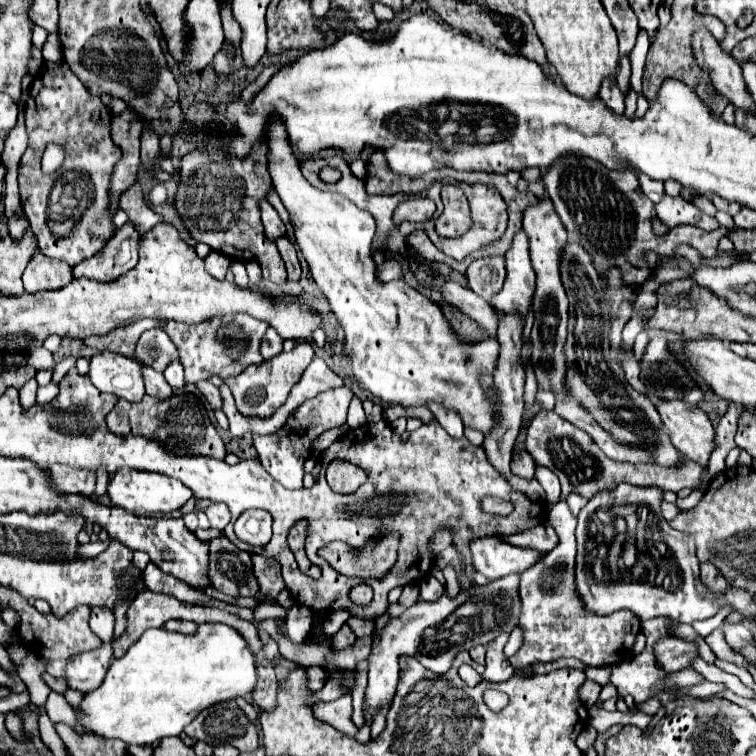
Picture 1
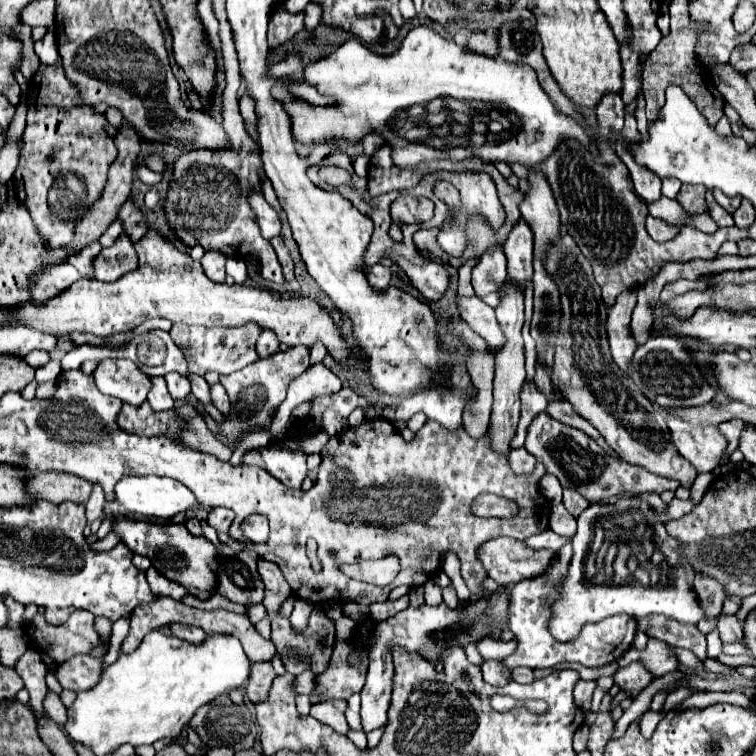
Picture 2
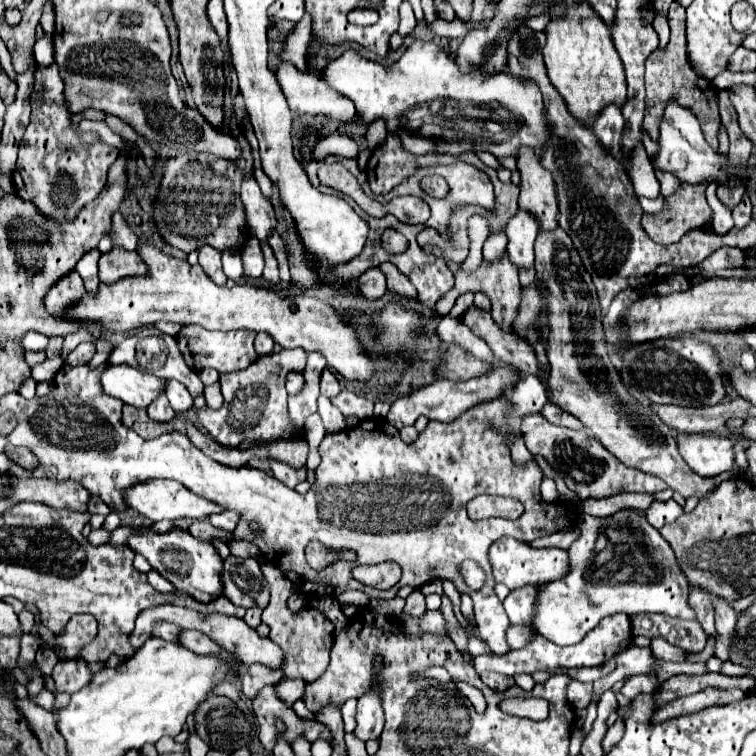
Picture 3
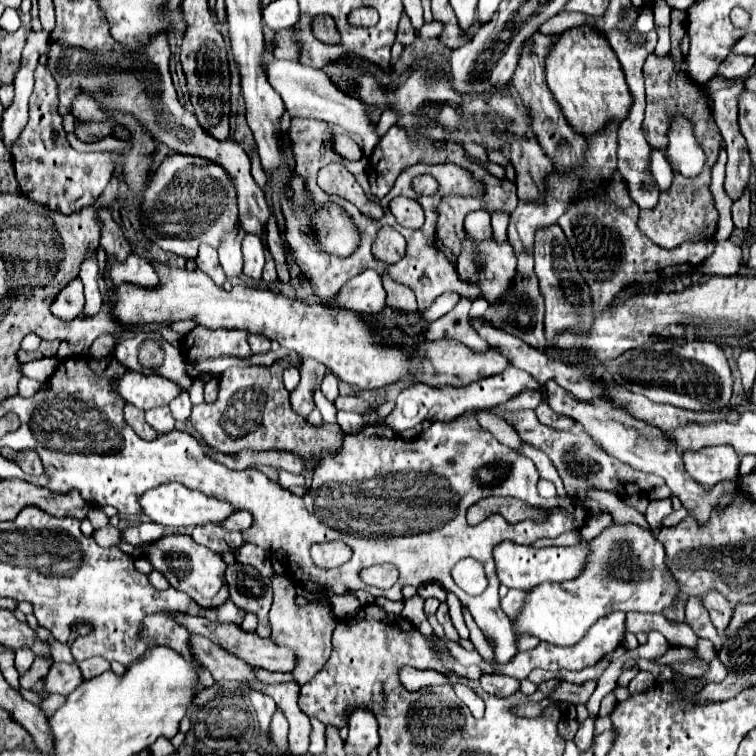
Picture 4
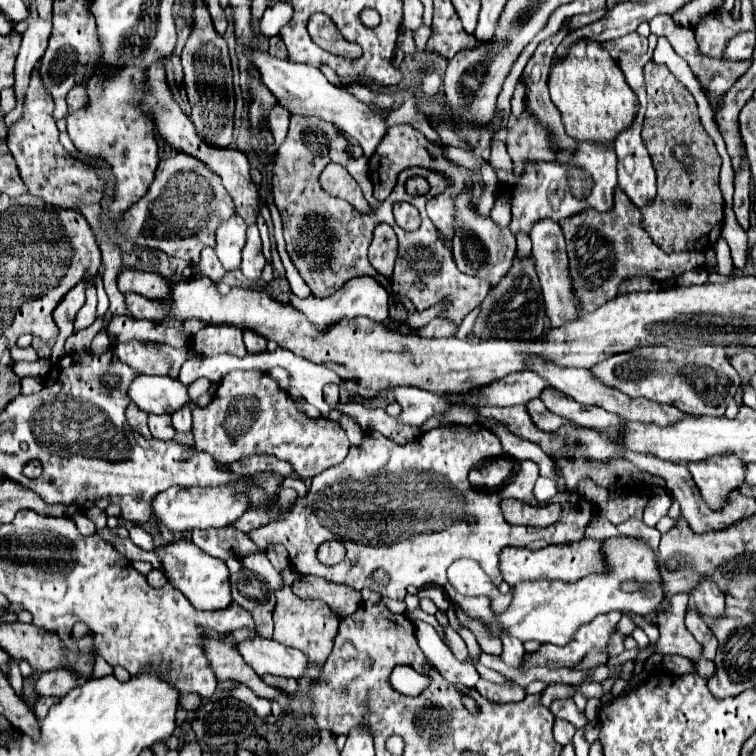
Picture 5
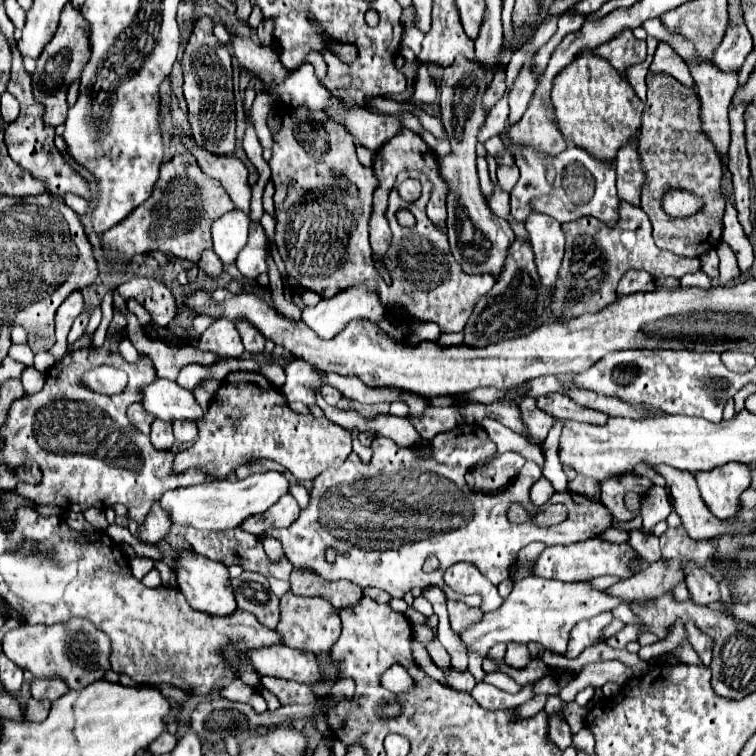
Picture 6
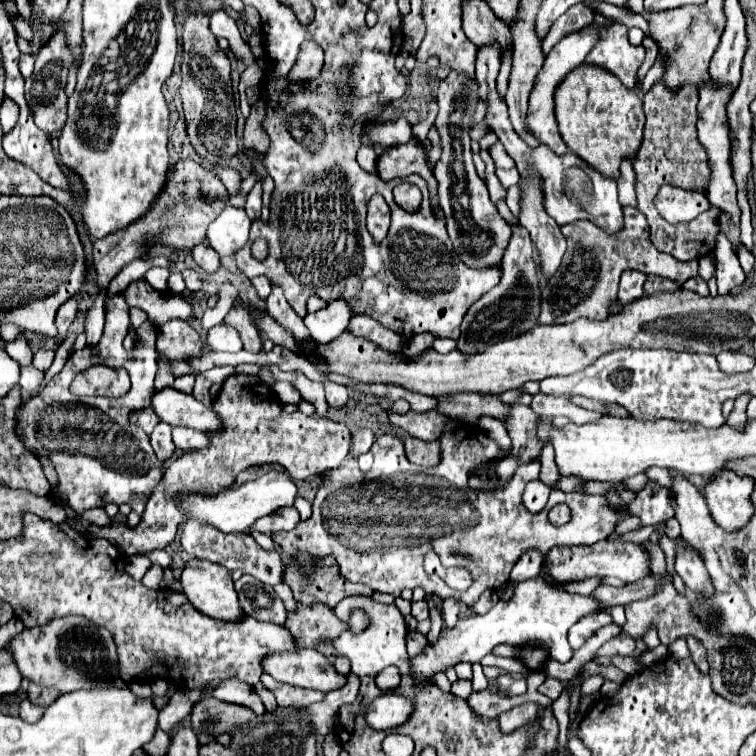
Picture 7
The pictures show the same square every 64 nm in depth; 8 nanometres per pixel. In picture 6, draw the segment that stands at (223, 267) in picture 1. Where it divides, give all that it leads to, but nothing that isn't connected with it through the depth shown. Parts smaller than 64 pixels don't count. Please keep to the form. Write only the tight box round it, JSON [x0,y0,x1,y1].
[198,250,224,278]

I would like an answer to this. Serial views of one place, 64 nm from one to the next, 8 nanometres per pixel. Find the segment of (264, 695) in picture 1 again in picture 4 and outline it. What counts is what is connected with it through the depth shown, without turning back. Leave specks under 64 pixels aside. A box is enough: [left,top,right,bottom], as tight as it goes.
[254,668,292,684]

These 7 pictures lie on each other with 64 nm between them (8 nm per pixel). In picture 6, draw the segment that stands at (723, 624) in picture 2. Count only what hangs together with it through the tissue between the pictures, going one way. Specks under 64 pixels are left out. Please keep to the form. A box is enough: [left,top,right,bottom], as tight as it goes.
[686,564,720,606]

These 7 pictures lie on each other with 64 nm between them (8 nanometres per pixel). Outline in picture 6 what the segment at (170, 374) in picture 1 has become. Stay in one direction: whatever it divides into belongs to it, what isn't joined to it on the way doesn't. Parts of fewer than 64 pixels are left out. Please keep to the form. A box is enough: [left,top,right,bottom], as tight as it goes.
[174,420,196,442]

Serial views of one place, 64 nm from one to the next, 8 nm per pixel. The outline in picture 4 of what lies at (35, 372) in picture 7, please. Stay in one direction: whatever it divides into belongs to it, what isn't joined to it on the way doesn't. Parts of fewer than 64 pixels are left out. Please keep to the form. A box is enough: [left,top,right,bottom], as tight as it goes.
[18,376,41,398]

